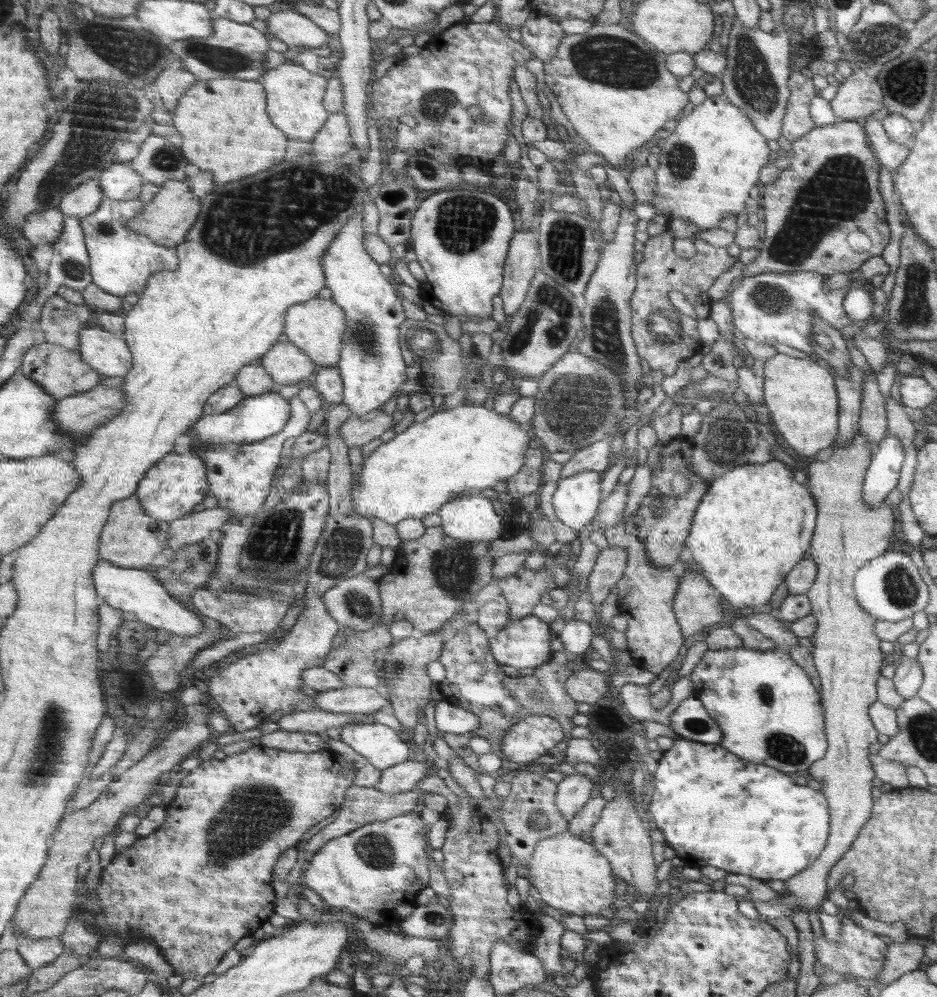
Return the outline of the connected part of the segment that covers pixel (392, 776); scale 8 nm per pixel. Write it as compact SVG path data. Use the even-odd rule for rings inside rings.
M409 758L400 765L390 766L382 771L380 782L374 787L383 794L400 794L412 790L415 785L433 772L433 766L422 760Z

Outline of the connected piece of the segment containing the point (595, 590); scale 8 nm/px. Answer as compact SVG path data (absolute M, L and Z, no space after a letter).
M609 546L596 559L592 572L587 578L591 602L598 609L608 596L610 588L623 577L629 554L625 548Z

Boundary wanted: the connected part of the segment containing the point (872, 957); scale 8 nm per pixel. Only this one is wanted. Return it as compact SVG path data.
M843 915L840 917L843 928L840 929L840 939L838 941L830 941L826 935L820 937L813 936L814 952L816 956L816 964L830 968L830 970L842 974L854 974L858 978L876 978L876 975L884 969L884 961L886 961L886 942L882 937L876 936L860 925L856 926L856 921L852 917Z

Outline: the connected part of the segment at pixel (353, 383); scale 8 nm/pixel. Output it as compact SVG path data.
M362 212L347 219L344 229L336 234L320 260L325 270L326 287L332 290L332 300L347 314L348 346L344 346L344 362L336 364L343 380L342 404L352 412L351 416L363 416L376 412L391 400L396 388L406 381L406 366L400 356L402 342L398 342L398 326L406 320L402 304L363 243Z

